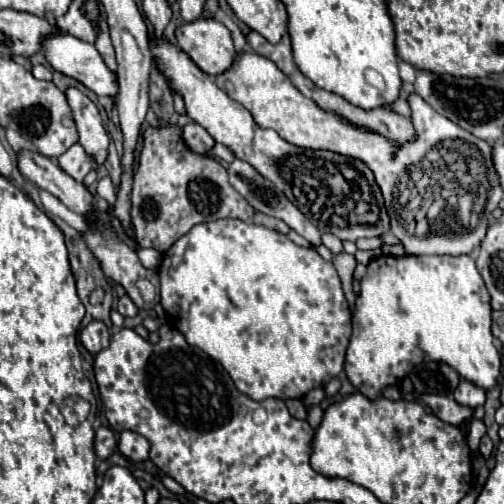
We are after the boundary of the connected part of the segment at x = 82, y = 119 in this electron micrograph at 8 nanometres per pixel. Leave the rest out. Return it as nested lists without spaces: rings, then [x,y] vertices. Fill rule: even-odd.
[[[74,87],[66,91],[66,97],[72,107],[74,121],[76,121],[78,133],[80,133],[80,145],[98,165],[104,165],[106,157],[108,157],[110,139],[102,127],[102,119],[100,119],[96,105],[82,91],[78,91]]]

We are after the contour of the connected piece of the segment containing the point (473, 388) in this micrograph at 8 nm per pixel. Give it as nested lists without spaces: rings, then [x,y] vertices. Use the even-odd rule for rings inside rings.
[[[460,379],[460,385],[458,389],[454,391],[454,399],[460,403],[460,405],[466,405],[466,407],[478,407],[478,405],[484,405],[484,399],[486,399],[486,391],[466,379]]]

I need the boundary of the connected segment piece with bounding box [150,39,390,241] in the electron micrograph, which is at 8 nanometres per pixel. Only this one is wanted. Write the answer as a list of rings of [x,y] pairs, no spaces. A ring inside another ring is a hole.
[[[162,39],[150,41],[150,51],[170,87],[182,95],[188,117],[202,125],[214,141],[226,145],[234,157],[250,163],[262,177],[270,179],[318,227],[320,233],[332,233],[342,241],[358,241],[362,237],[390,233],[390,217],[382,191],[372,169],[364,161],[332,151],[302,149],[284,141],[276,131],[258,127],[252,115],[240,103],[230,99],[212,77],[202,73],[178,47]]]

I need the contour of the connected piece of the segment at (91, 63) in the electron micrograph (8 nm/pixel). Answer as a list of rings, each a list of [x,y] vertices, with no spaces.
[[[50,33],[42,39],[42,53],[44,59],[50,63],[50,67],[54,71],[60,71],[76,81],[80,81],[82,85],[86,85],[90,91],[94,91],[96,95],[104,95],[104,97],[112,97],[118,93],[118,85],[116,85],[116,77],[108,71],[108,67],[104,65],[100,53],[96,51],[96,47],[92,43],[86,43],[78,37],[72,35],[64,35],[64,33]]]

